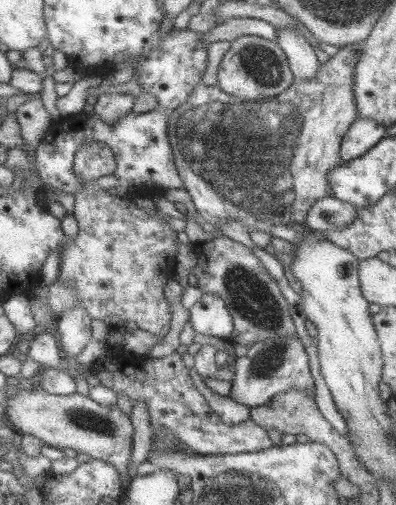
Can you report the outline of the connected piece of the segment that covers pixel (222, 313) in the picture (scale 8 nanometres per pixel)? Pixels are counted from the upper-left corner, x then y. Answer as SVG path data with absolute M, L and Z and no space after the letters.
M206 293L189 311L195 332L222 340L233 337L234 315L222 297Z

